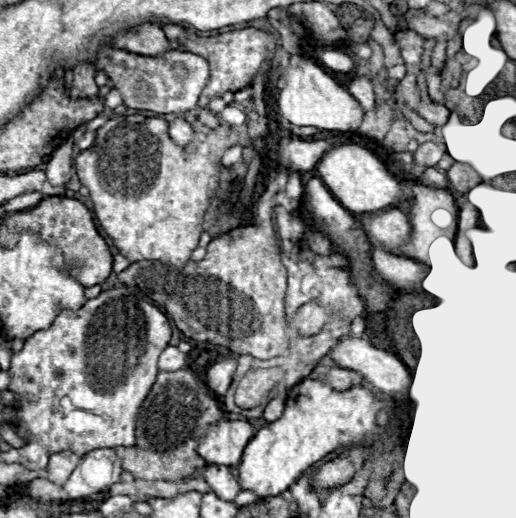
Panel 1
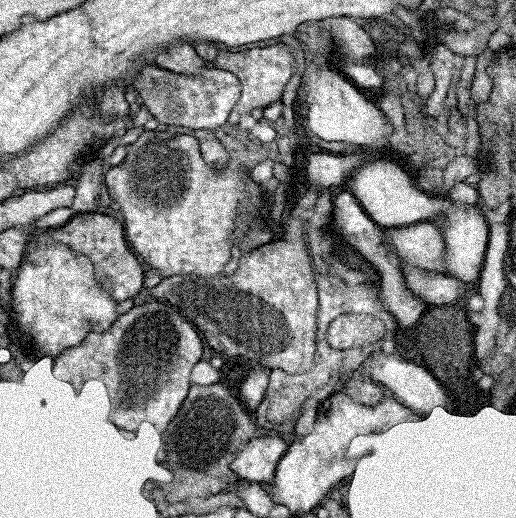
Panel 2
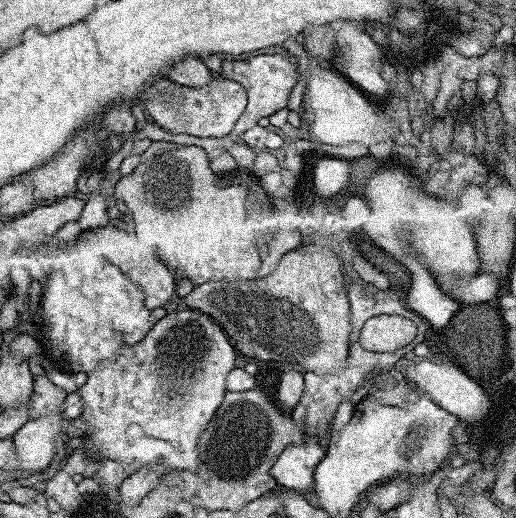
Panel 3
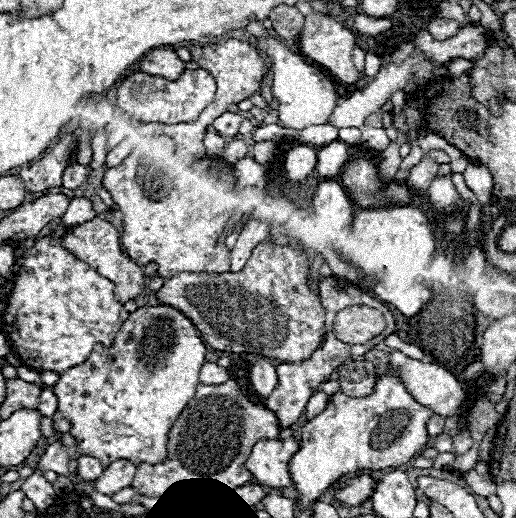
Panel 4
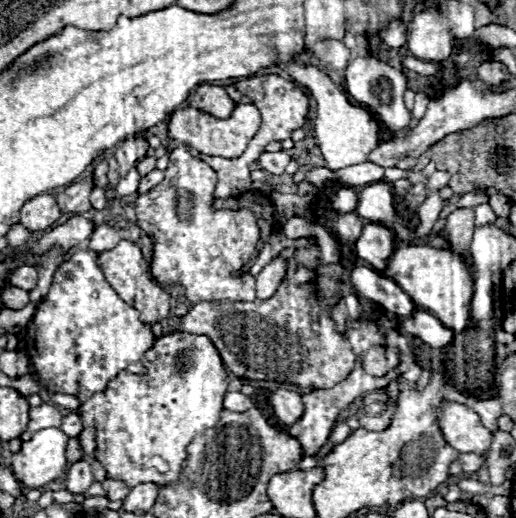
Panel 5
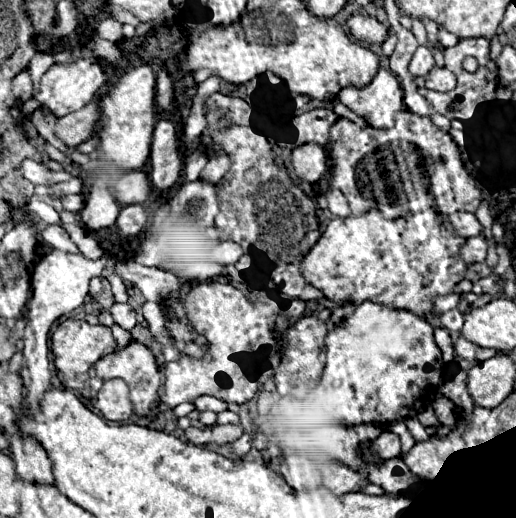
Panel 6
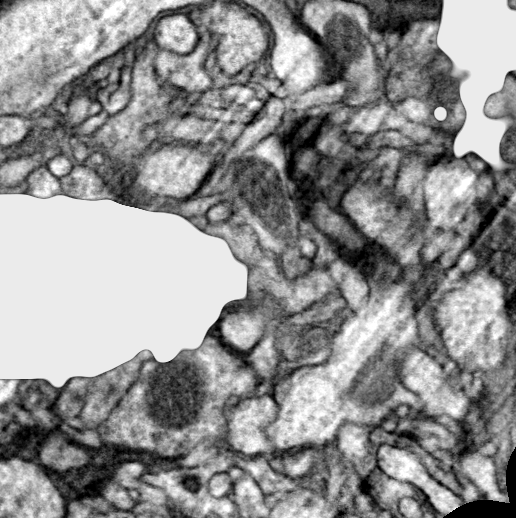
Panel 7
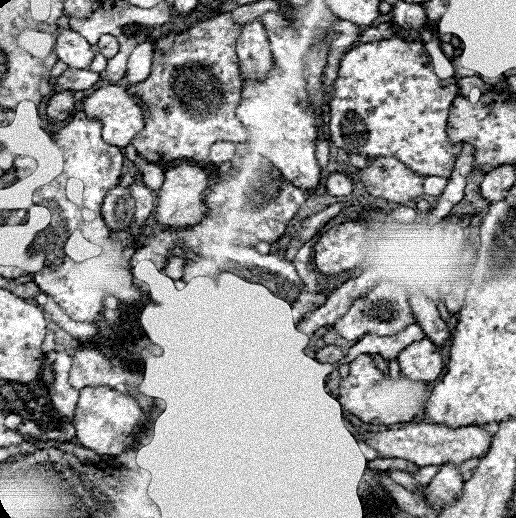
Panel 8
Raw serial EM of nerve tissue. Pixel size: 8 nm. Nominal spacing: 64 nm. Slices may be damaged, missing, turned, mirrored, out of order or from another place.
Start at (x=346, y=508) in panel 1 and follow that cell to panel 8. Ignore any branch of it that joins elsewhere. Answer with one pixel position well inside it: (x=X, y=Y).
(x=29, y=166)

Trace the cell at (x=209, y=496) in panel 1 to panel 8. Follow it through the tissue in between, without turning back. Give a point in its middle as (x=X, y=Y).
(x=107, y=46)

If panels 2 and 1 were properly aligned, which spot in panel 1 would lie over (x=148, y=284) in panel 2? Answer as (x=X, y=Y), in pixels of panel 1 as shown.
(x=117, y=268)

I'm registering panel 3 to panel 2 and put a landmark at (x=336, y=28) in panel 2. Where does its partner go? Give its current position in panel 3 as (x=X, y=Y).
(x=339, y=33)

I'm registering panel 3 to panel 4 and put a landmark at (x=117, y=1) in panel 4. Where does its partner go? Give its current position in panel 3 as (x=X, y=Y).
(x=150, y=13)

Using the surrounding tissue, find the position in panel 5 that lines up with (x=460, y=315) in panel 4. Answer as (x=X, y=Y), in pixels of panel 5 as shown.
(x=484, y=353)

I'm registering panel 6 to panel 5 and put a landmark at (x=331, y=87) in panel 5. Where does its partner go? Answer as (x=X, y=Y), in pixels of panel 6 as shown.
(x=31, y=317)

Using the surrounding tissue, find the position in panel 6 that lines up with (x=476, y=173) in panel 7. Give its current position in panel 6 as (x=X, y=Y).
(x=34, y=78)

